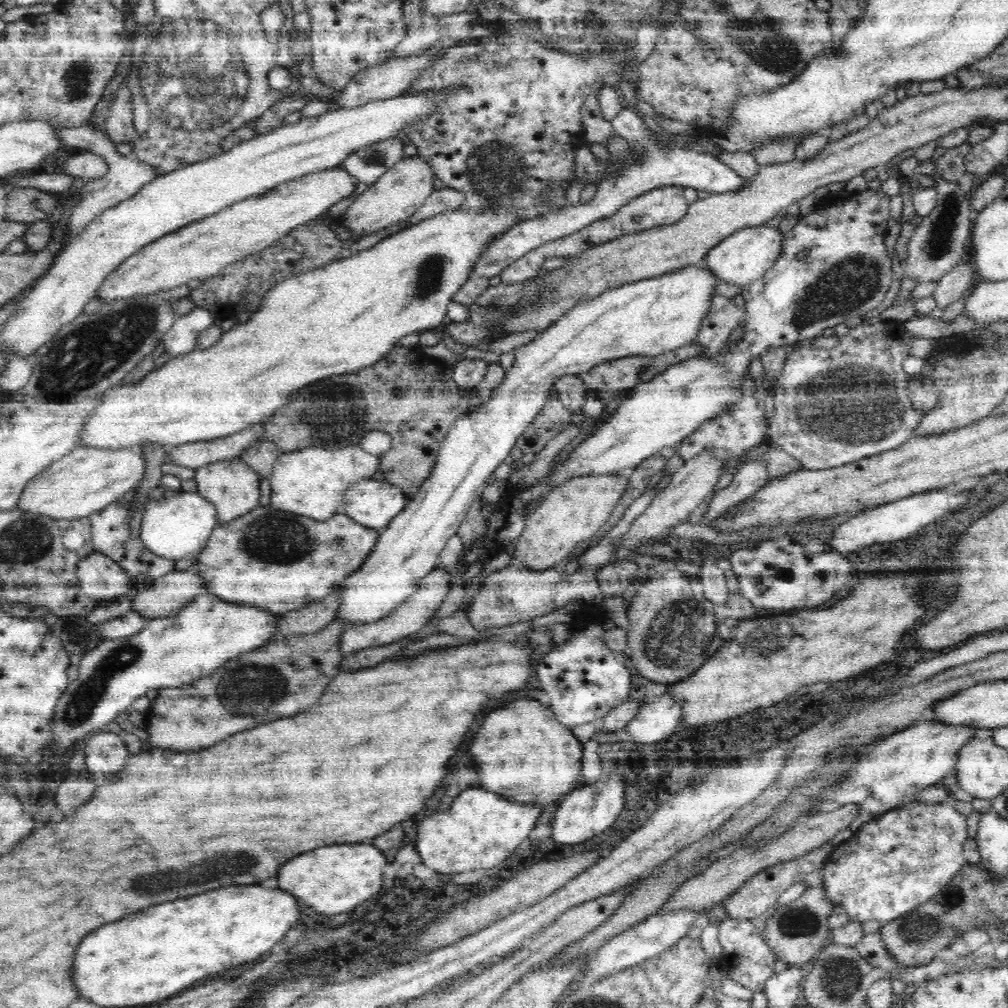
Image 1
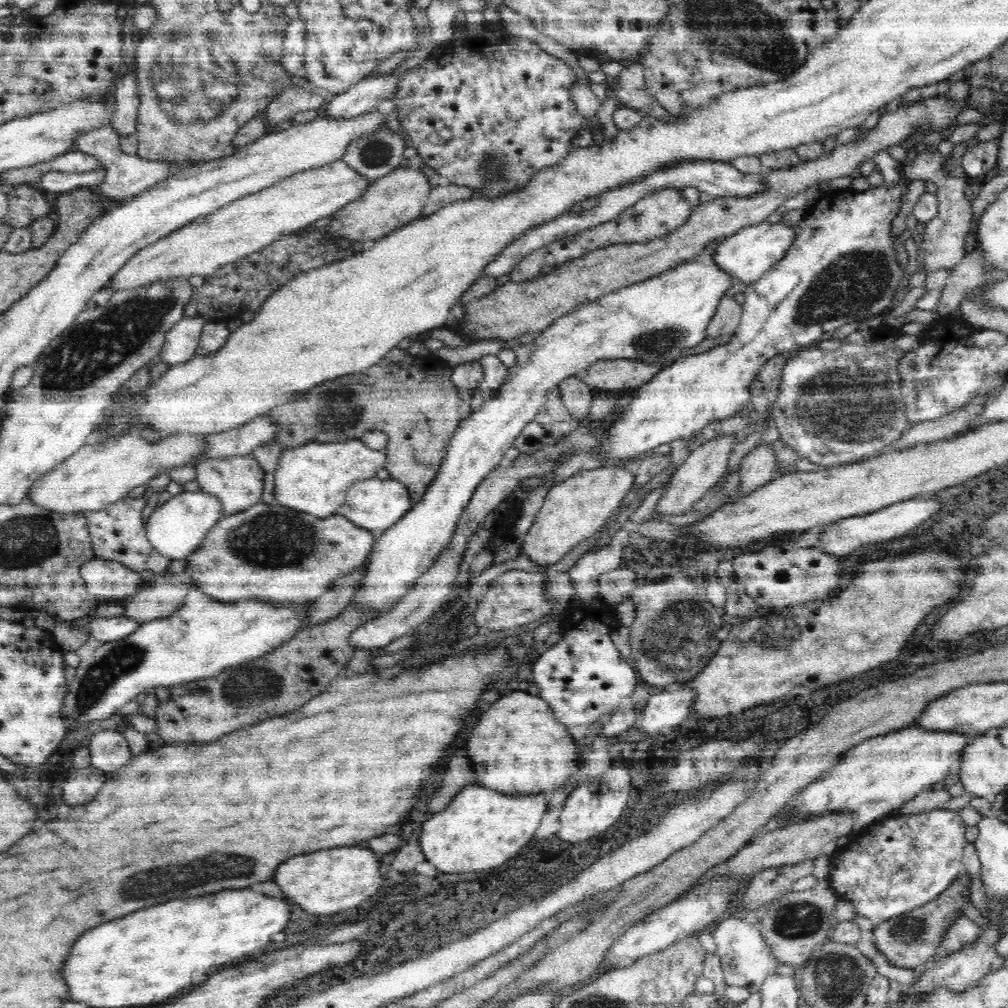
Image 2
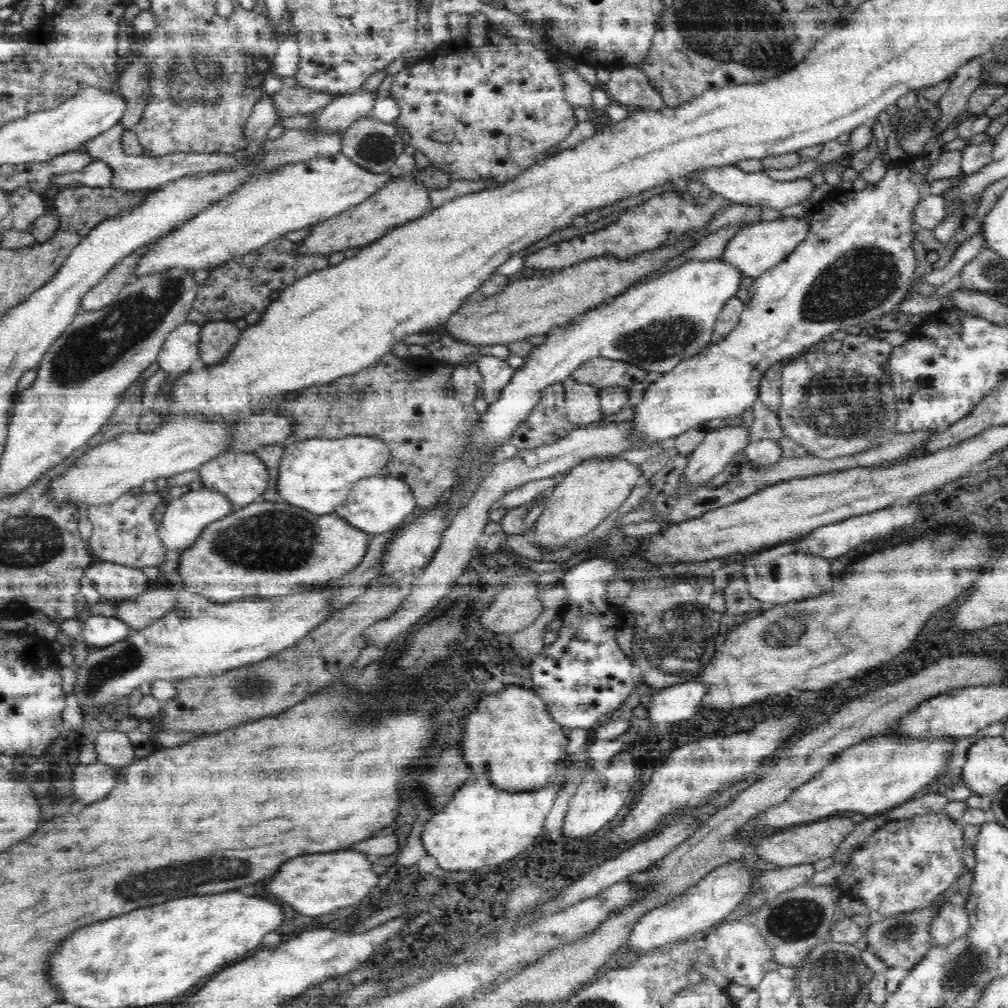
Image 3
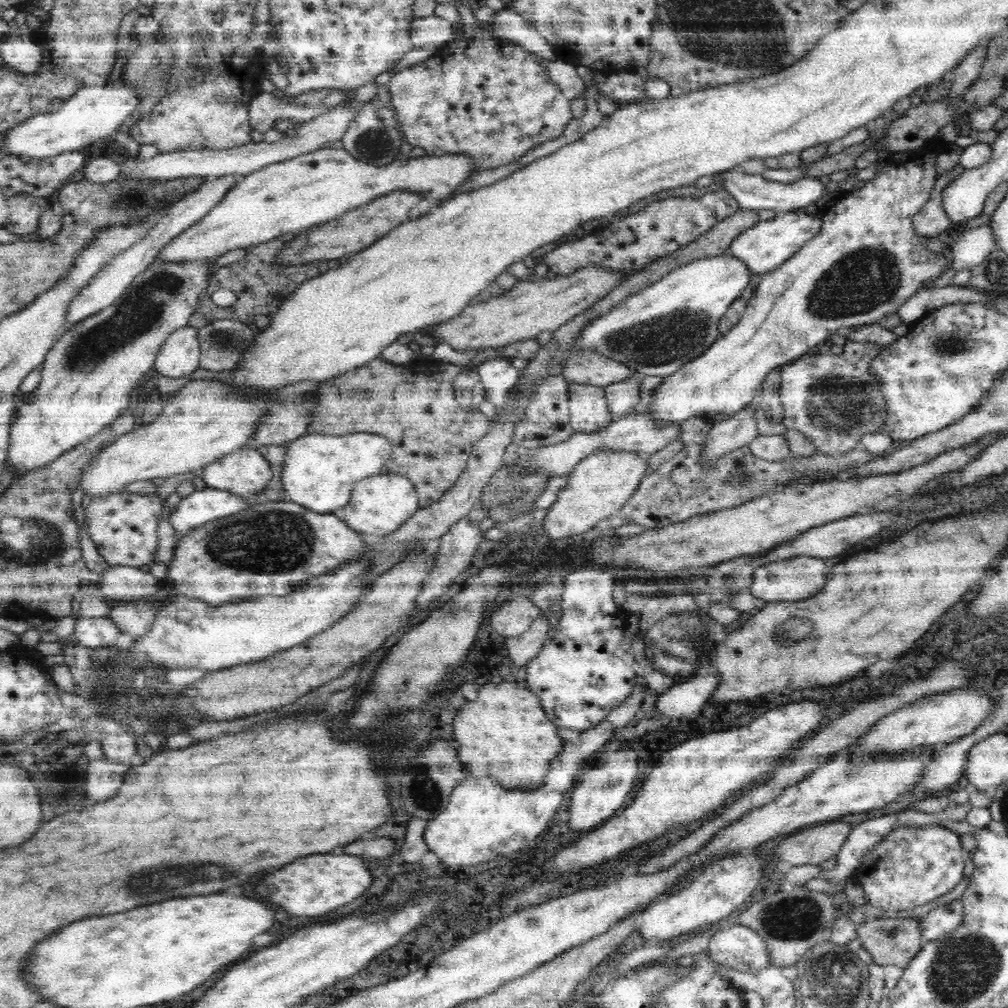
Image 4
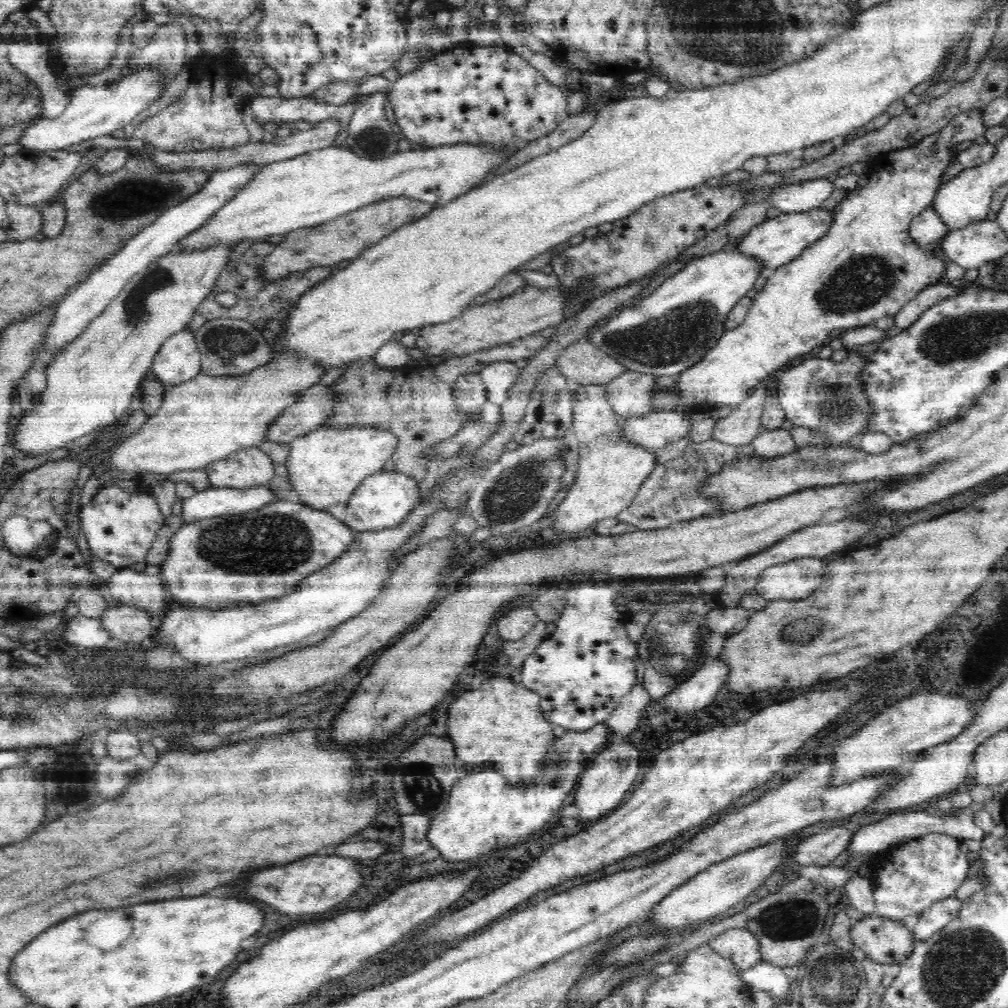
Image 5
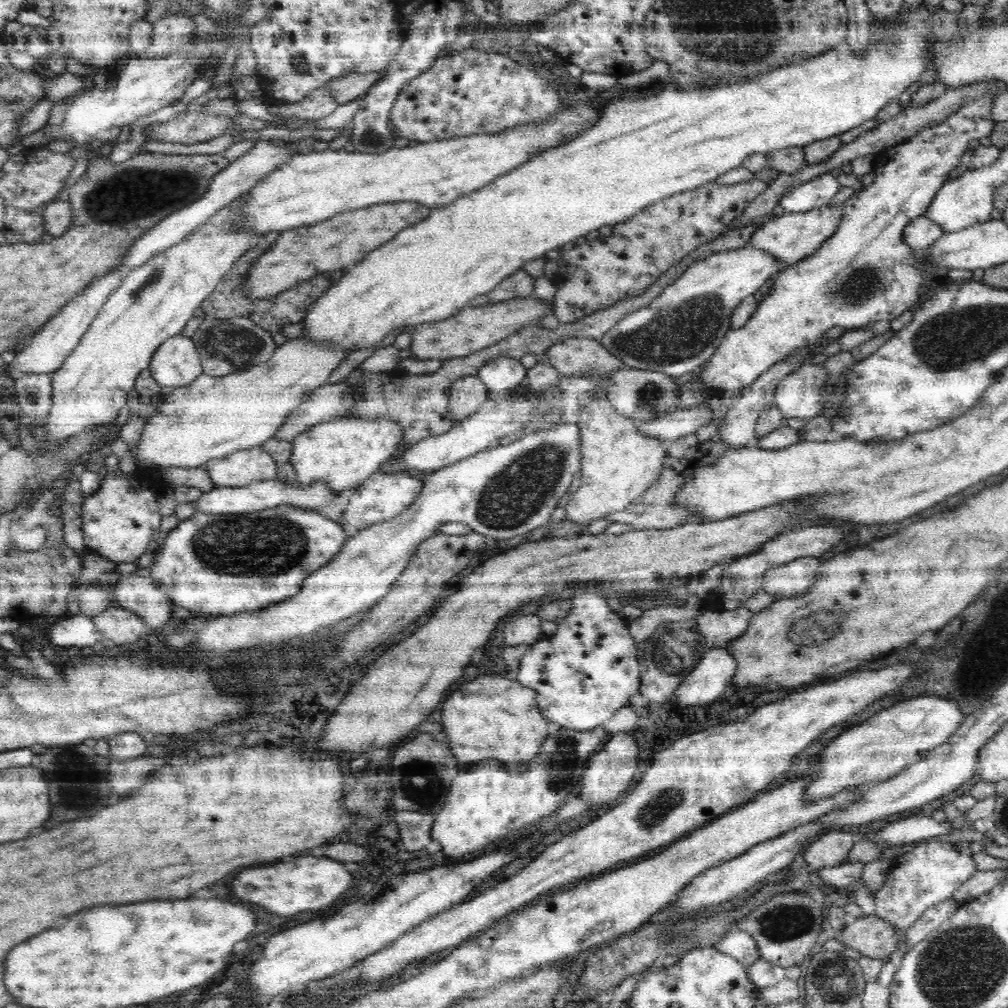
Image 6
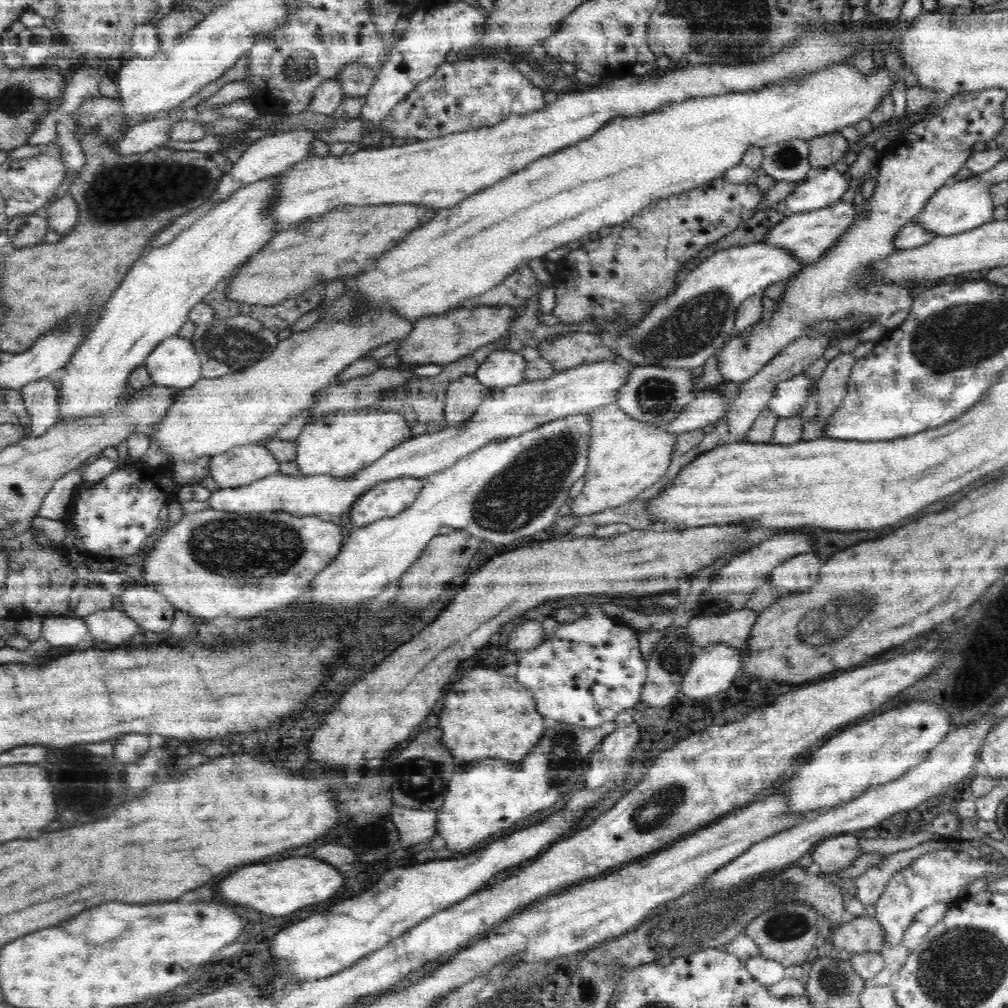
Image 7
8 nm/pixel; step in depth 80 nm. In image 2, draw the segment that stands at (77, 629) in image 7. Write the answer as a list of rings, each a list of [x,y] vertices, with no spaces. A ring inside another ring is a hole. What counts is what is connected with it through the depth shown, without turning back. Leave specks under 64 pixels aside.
[[[126,615],[114,618],[96,618],[87,624],[90,636],[94,636],[96,640],[104,644],[127,637],[134,630],[138,630],[140,625],[136,619]]]

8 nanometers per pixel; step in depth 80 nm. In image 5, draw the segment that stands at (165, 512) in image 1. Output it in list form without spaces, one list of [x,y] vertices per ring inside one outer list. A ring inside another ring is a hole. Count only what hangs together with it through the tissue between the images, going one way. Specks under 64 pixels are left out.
[[[269,485],[250,488],[210,487],[183,500],[182,522],[196,522],[225,514],[248,513],[276,502]]]

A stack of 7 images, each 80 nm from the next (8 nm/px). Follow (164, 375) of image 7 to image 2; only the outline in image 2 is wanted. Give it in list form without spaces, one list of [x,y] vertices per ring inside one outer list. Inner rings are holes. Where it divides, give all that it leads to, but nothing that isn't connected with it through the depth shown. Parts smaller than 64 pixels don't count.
[[[198,314],[192,318],[182,317],[165,336],[160,356],[163,362],[170,366],[178,366],[197,354],[197,346],[206,317]]]

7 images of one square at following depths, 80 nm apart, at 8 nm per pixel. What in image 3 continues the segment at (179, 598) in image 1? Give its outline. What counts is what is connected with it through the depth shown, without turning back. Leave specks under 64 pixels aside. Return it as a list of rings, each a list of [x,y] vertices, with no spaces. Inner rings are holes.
[[[177,582],[154,586],[146,589],[142,594],[130,600],[122,601],[115,616],[130,625],[130,630],[142,630],[152,621],[168,614],[170,608],[176,604],[178,591]]]

